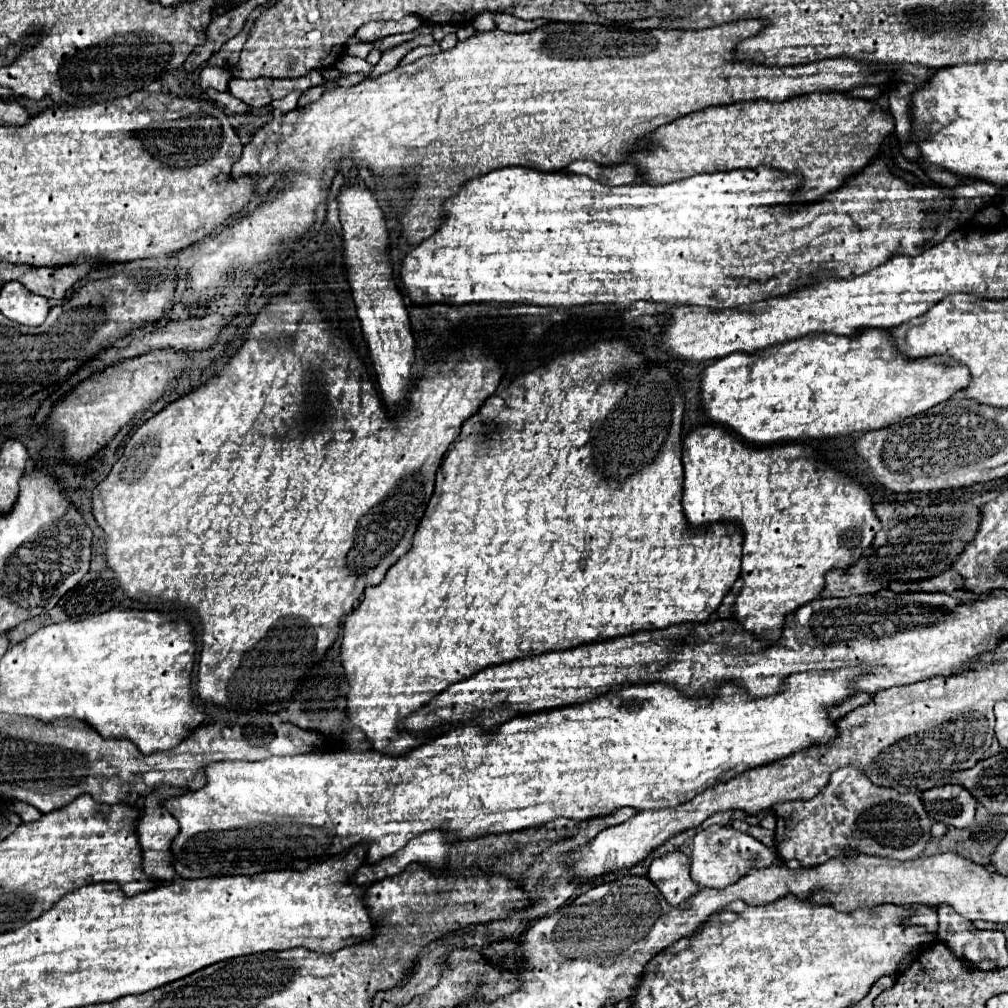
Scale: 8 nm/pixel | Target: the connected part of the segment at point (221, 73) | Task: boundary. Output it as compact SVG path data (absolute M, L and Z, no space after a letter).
M206 65L200 73L200 87L206 89L216 89L216 91L226 91L228 89L228 81L232 79L230 69L222 69L222 67L210 67Z

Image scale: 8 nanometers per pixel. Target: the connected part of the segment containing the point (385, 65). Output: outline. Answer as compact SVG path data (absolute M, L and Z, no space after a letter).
M418 35L418 37L414 37L411 41L390 49L390 51L384 51L380 63L374 67L374 71L372 71L370 77L378 77L378 75L382 75L382 73L396 68L401 59L409 51L418 47L418 45L432 45L432 43L434 43L434 37L432 35Z

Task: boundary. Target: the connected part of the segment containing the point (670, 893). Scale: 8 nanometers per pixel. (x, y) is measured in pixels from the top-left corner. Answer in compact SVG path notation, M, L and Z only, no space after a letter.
M682 851L666 853L648 867L648 879L662 891L670 905L686 907L686 901L700 889L690 879L690 859Z

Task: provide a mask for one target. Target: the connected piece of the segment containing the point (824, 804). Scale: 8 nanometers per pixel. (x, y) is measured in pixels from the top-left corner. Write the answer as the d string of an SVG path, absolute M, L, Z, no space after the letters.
M842 767L832 773L828 785L808 801L794 801L794 803L778 803L774 805L776 813L776 849L784 859L796 859L802 867L820 865L832 857L842 857L844 847L856 847L860 853L878 855L888 859L916 859L930 843L930 827L932 819L928 817L920 795L908 789L892 789L892 787L878 787L870 783L870 779L858 771L856 767Z

